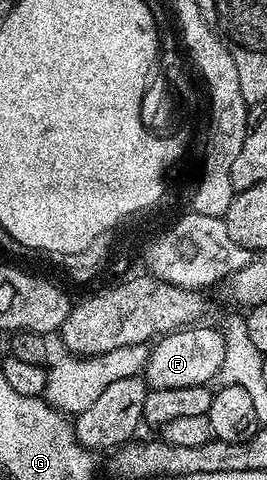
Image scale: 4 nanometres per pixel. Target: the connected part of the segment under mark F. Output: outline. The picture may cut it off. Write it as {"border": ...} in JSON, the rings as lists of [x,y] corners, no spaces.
{"border":[[[199,323],[167,333],[153,342],[146,357],[144,380],[150,389],[210,385],[217,378],[223,363],[224,339],[221,332],[217,328],[209,329],[206,323]]]}

